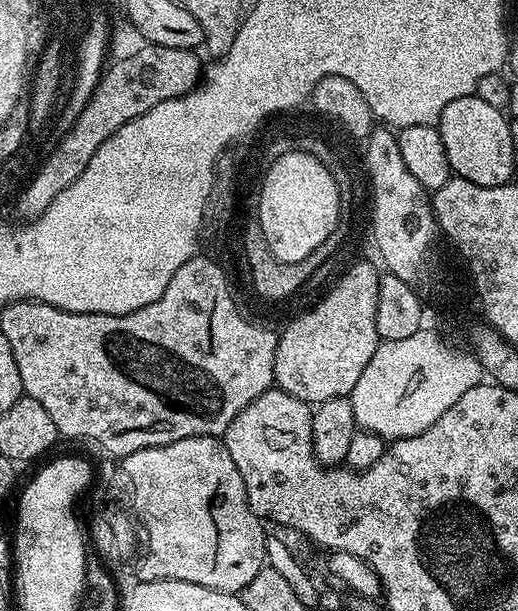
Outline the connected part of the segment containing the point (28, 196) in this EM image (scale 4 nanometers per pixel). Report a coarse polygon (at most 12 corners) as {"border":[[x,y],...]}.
{"border":[[143,48],[108,67],[19,196],[39,216],[125,122],[192,92],[190,48]]}

